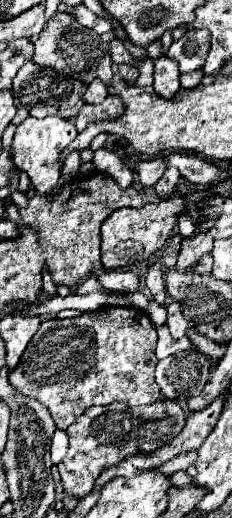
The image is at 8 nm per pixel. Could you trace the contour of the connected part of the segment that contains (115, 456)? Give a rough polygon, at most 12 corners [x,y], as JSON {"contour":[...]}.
{"contour":[[174,399],[88,407],[66,431],[64,493],[82,499],[122,459],[184,427]]}

